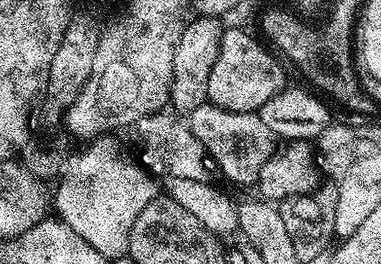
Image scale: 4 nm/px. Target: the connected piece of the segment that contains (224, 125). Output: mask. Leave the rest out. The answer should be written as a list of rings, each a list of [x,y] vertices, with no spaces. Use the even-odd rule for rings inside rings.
[[[206,102],[194,108],[186,122],[205,147],[215,170],[220,170],[232,183],[255,185],[262,173],[262,165],[266,165],[278,150],[278,136],[266,126],[259,113],[234,113]]]

